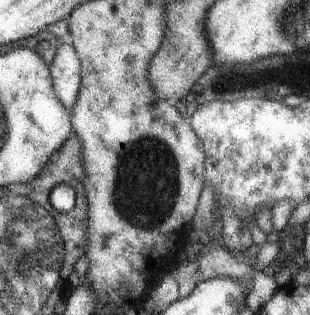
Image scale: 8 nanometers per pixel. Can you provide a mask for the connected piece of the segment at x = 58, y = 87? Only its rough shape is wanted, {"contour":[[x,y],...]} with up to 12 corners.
{"contour":[[74,46],[57,48],[50,64],[55,94],[71,110],[80,89]]}

